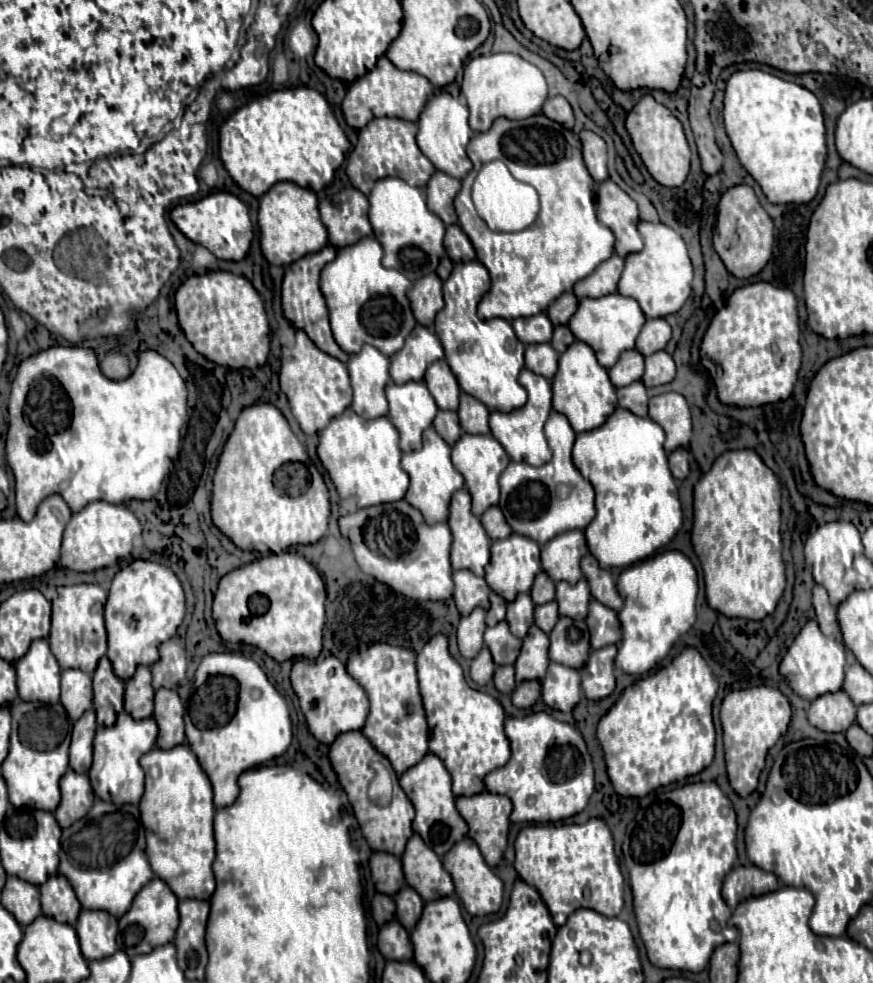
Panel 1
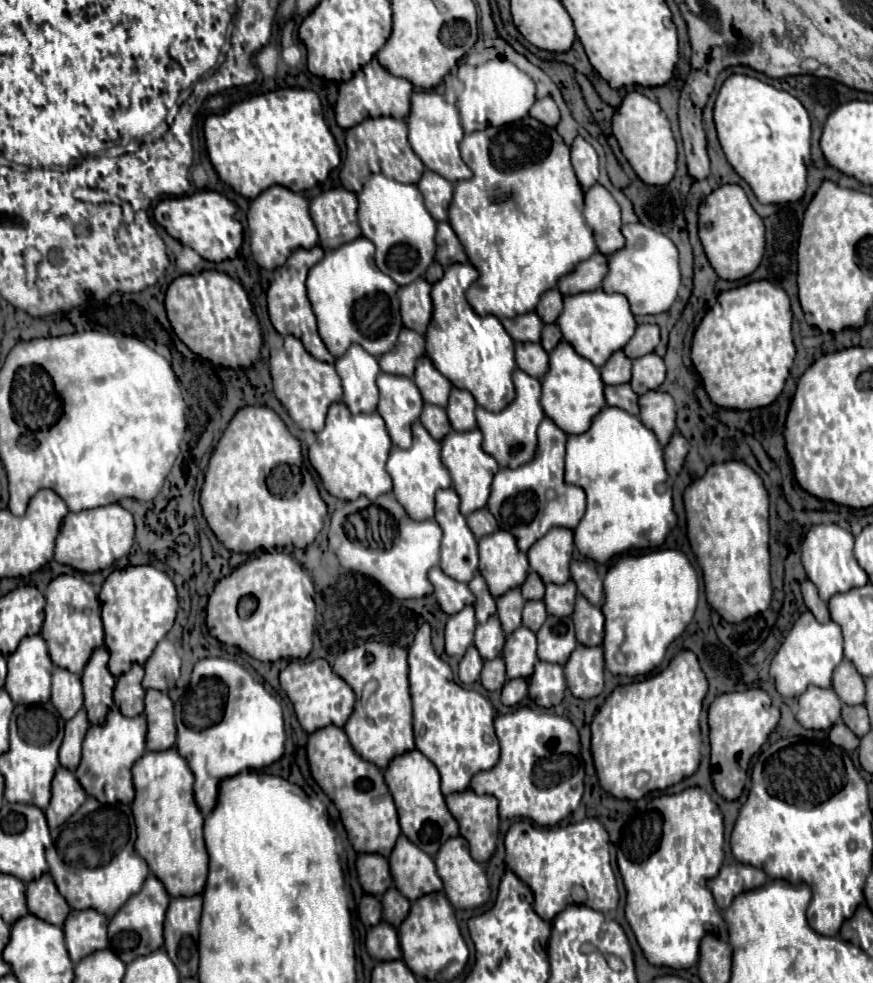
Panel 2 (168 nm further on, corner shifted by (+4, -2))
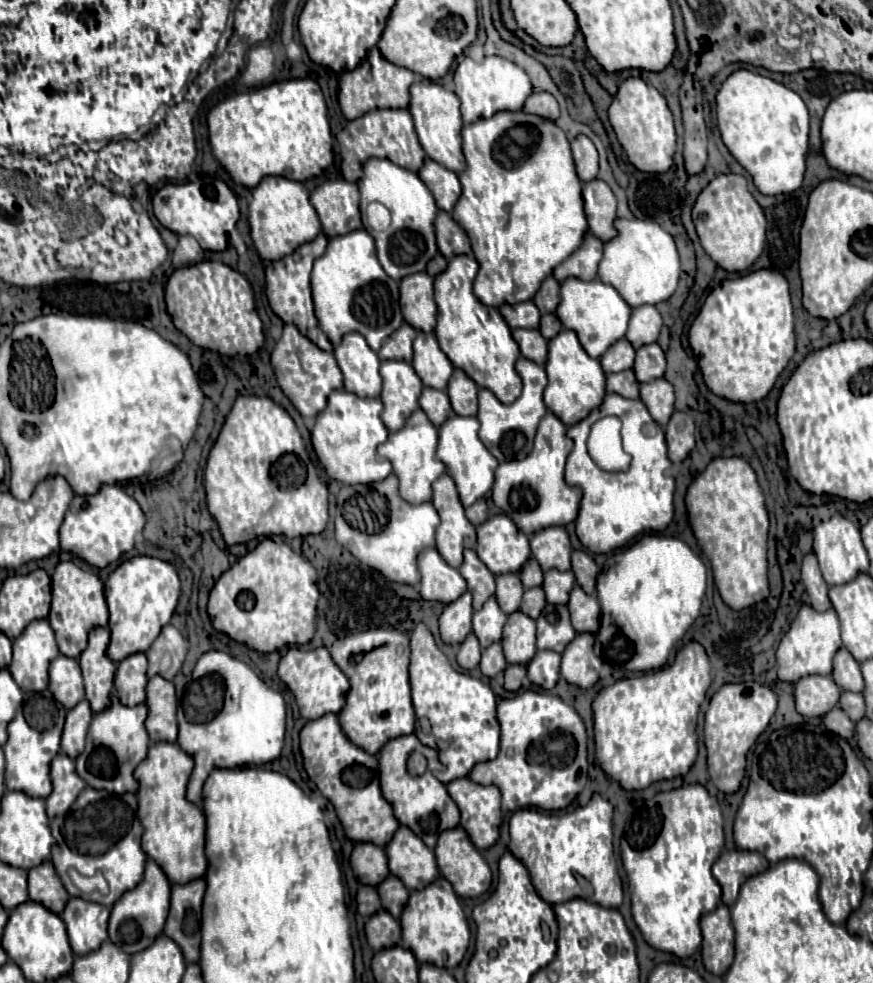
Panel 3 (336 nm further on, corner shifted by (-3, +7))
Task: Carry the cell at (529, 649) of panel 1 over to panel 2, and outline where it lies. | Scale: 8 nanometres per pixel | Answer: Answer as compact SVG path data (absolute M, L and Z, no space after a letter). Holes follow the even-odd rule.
M519 626L513 634L507 636L503 648L503 660L507 666L509 680L529 678L537 662L537 638L529 628Z

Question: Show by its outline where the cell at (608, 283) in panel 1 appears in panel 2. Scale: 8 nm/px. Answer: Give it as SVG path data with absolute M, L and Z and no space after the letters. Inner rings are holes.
M595 252L589 260L581 262L575 268L575 272L563 276L557 286L563 292L563 296L573 296L579 292L591 292L591 290L601 288L607 272L609 272L607 256L603 256L601 252Z

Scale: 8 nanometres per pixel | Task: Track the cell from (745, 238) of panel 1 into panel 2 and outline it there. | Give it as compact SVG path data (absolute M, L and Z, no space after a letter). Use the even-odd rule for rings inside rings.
M737 184L713 190L699 206L699 238L713 270L723 280L741 280L757 270L765 252L765 226Z

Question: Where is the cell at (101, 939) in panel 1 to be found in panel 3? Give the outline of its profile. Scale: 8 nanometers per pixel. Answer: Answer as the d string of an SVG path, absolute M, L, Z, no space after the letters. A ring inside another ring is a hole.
M70 899L60 917L66 923L70 947L76 955L88 955L90 951L96 951L104 939L108 939L106 927L110 909L100 903Z

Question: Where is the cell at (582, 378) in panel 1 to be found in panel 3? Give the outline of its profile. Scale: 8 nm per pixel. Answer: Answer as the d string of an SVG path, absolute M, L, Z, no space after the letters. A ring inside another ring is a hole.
M562 329L554 339L548 341L548 359L546 359L548 385L544 389L544 403L566 427L582 421L592 409L596 409L606 395L606 375L598 359L592 359L580 345L574 331Z

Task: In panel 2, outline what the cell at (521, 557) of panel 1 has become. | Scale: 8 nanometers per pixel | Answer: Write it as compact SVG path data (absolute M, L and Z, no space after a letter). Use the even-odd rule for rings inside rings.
M497 530L479 540L479 572L495 598L519 588L527 570L527 554L517 548L517 540L509 532Z

